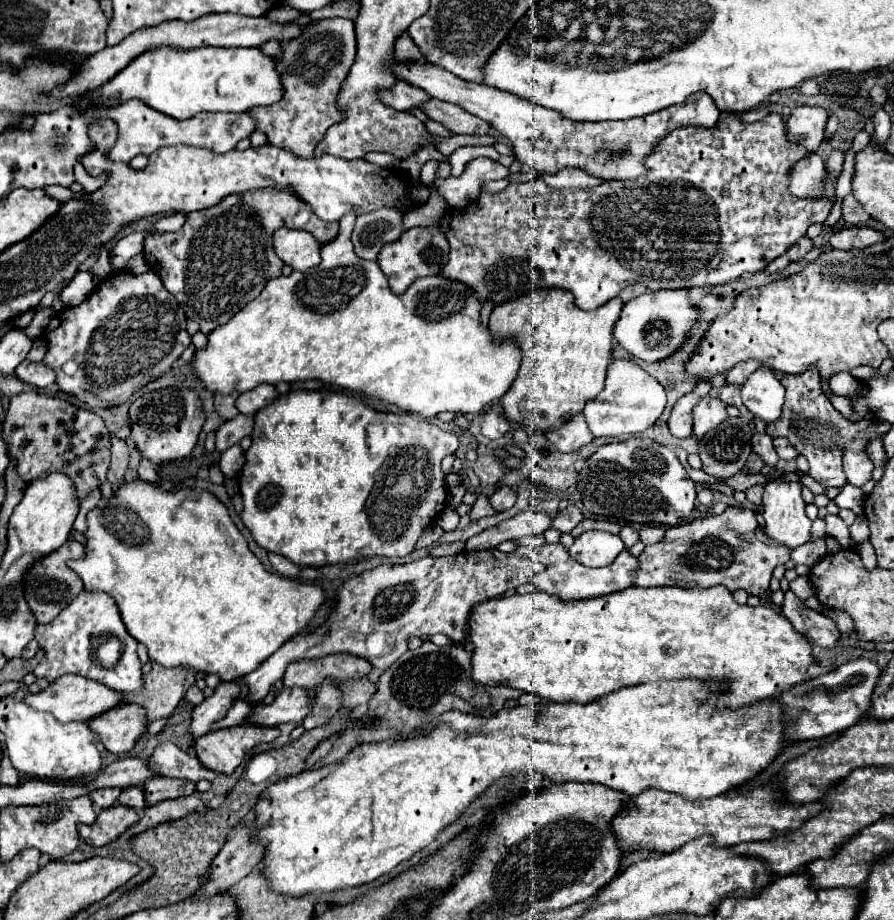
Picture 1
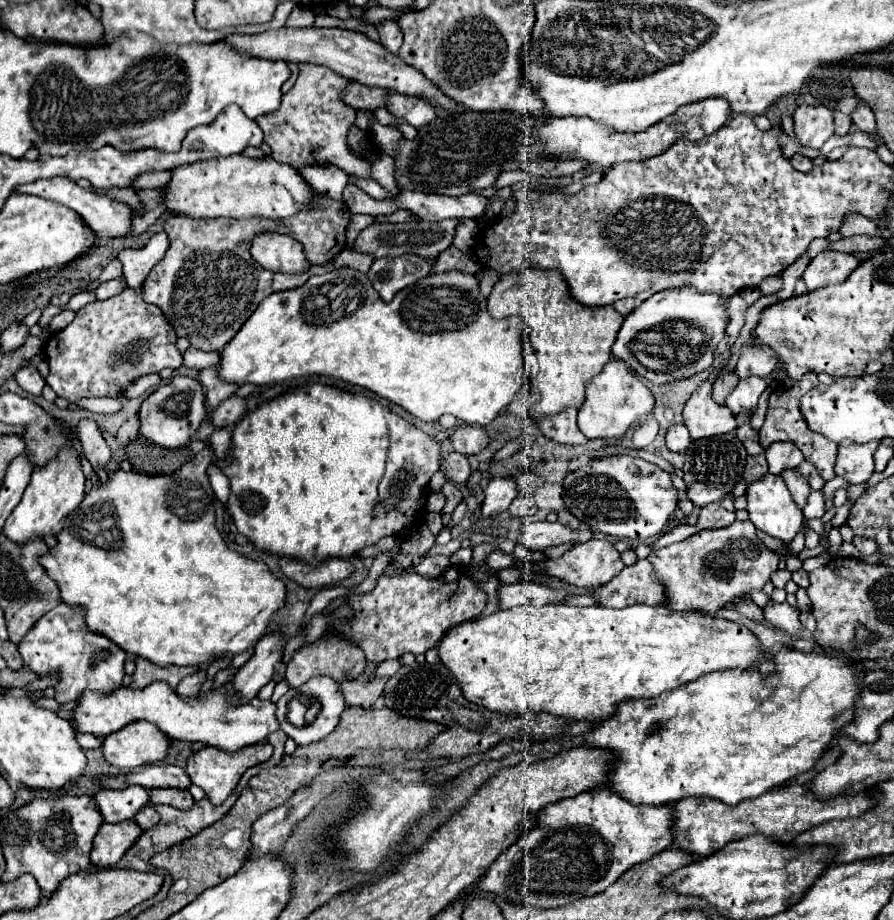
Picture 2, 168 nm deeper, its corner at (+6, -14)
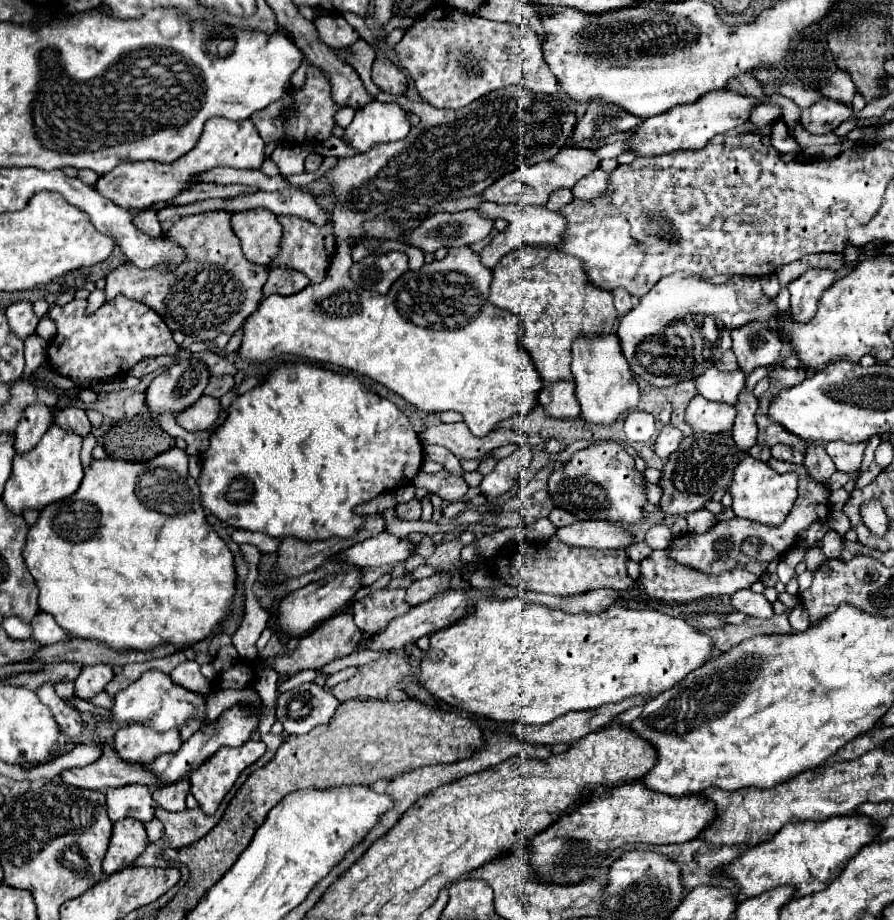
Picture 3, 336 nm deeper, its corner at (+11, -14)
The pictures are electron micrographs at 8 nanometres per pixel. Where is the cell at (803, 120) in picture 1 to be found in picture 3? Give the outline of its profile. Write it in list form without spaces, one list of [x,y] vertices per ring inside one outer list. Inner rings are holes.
[[[824,98],[822,102],[816,102],[802,112],[800,124],[810,134],[830,134],[844,120],[848,120],[850,114],[852,114],[852,106],[838,104],[836,100]]]

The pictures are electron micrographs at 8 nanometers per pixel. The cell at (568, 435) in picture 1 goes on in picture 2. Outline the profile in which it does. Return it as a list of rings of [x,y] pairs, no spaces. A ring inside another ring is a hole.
[[[565,408],[563,412],[539,418],[539,428],[541,428],[545,438],[555,440],[559,444],[577,446],[577,444],[585,444],[587,442],[583,432],[579,432],[577,410],[575,408]]]

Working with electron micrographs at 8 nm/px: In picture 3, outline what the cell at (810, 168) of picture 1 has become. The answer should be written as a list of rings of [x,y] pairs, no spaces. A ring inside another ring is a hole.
[[[778,120],[778,122],[774,124],[770,138],[772,138],[772,146],[774,146],[778,152],[786,152],[786,154],[794,152],[794,138],[788,134],[788,128],[786,128],[786,124],[784,124],[782,120]]]

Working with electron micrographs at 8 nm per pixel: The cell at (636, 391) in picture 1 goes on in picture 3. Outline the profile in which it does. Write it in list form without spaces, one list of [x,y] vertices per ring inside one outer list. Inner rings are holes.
[[[614,332],[592,340],[578,338],[572,348],[572,374],[576,380],[576,398],[582,408],[582,420],[586,424],[610,426],[620,414],[632,406],[638,406],[640,402],[638,382],[634,380],[632,370],[620,352],[620,344]]]

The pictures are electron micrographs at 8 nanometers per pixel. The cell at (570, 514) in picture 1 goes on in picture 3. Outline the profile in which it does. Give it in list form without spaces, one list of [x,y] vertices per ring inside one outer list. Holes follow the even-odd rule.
[[[554,508],[554,510],[550,512],[548,520],[550,520],[556,528],[560,528],[560,526],[570,526],[572,522],[576,522],[576,518],[574,518],[572,514],[568,514],[566,510],[562,510],[562,508]]]

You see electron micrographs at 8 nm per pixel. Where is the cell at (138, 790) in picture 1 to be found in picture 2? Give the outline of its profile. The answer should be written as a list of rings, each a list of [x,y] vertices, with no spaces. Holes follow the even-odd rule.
[[[149,806],[149,808],[145,808],[143,812],[139,812],[139,814],[135,816],[135,822],[137,822],[143,830],[155,828],[155,826],[159,824],[159,814],[157,814],[157,810],[155,810],[153,806]]]

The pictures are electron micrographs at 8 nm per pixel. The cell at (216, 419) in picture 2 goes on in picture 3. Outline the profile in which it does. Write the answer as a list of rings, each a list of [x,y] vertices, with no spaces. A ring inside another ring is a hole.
[[[202,396],[194,408],[188,408],[178,416],[178,424],[188,432],[200,432],[214,426],[220,418],[220,400],[212,396]]]

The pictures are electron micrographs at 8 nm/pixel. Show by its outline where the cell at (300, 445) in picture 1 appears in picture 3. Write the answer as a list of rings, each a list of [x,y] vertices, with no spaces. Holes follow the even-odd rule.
[[[278,364],[274,372],[266,378],[264,384],[256,386],[254,390],[236,396],[236,400],[230,406],[228,420],[224,426],[212,434],[210,438],[210,448],[200,456],[202,460],[202,476],[198,478],[198,486],[202,492],[202,506],[210,510],[216,518],[222,522],[240,528],[240,530],[250,530],[250,532],[262,532],[272,538],[286,538],[294,536],[298,540],[328,540],[328,538],[352,538],[360,532],[364,526],[366,514],[356,514],[356,506],[374,500],[378,494],[388,492],[388,490],[398,490],[402,486],[408,486],[414,476],[420,472],[422,462],[424,462],[424,448],[422,442],[412,428],[410,420],[386,398],[380,398],[378,394],[370,392],[354,374],[334,374],[330,370],[312,366],[312,364]]]

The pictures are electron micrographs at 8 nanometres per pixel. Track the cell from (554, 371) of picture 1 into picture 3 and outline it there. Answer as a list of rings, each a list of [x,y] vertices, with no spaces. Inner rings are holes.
[[[554,246],[518,248],[498,262],[492,276],[490,304],[522,318],[522,344],[542,378],[542,388],[572,380],[570,360],[576,338],[608,336],[608,332],[614,332],[618,316],[612,294],[590,288],[586,272],[582,272],[582,262],[574,256],[562,256]]]

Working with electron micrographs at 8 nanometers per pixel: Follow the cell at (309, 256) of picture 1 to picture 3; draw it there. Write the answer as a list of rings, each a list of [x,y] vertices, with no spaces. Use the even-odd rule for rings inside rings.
[[[264,208],[236,212],[232,220],[234,234],[240,238],[244,256],[260,266],[270,266],[280,254],[282,226],[276,214]]]

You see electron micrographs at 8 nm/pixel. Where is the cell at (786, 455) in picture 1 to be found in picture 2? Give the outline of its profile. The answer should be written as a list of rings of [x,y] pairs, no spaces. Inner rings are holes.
[[[775,442],[765,450],[767,462],[769,462],[769,472],[771,474],[781,474],[787,468],[797,468],[805,458],[801,450],[791,444],[791,442]]]

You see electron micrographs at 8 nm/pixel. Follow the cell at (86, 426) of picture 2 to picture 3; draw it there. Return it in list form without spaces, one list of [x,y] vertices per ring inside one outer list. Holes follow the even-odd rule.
[[[64,408],[60,410],[56,416],[56,424],[68,432],[74,432],[82,438],[86,438],[90,432],[92,432],[92,426],[90,426],[90,420],[86,416],[84,410],[80,408]]]

